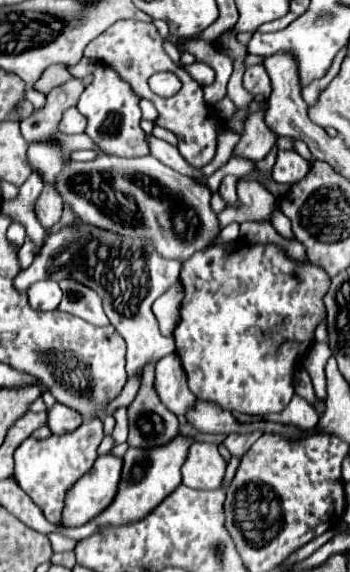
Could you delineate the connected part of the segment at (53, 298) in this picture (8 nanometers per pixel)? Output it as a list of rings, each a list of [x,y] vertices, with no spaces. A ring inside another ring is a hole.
[[[45,279],[45,281],[33,283],[27,291],[27,297],[29,297],[29,305],[33,309],[51,311],[51,309],[57,309],[57,305],[61,301],[61,289],[55,281]]]

